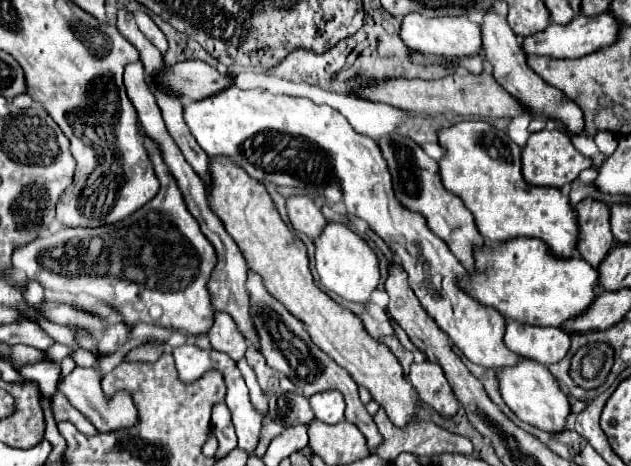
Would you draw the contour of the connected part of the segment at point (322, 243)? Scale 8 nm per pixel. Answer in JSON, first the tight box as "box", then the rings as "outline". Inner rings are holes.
{"box":[315,222,381,304],"outline":[[[335,222],[327,224],[323,234],[315,240],[315,268],[325,290],[335,292],[343,300],[359,304],[371,302],[371,292],[379,286],[381,280],[379,260],[375,252],[369,248],[369,244],[363,238],[359,238],[353,230],[349,230],[345,224]]]}

